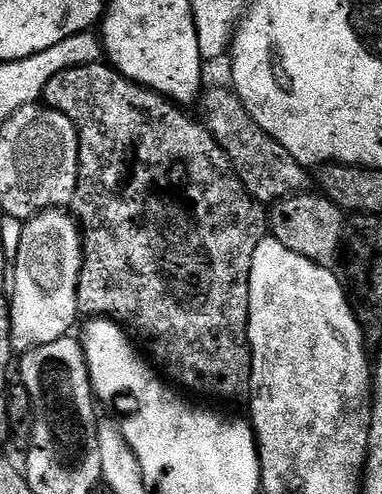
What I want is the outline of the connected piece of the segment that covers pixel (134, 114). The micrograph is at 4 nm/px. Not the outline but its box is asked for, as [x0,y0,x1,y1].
[43,62,269,400]

